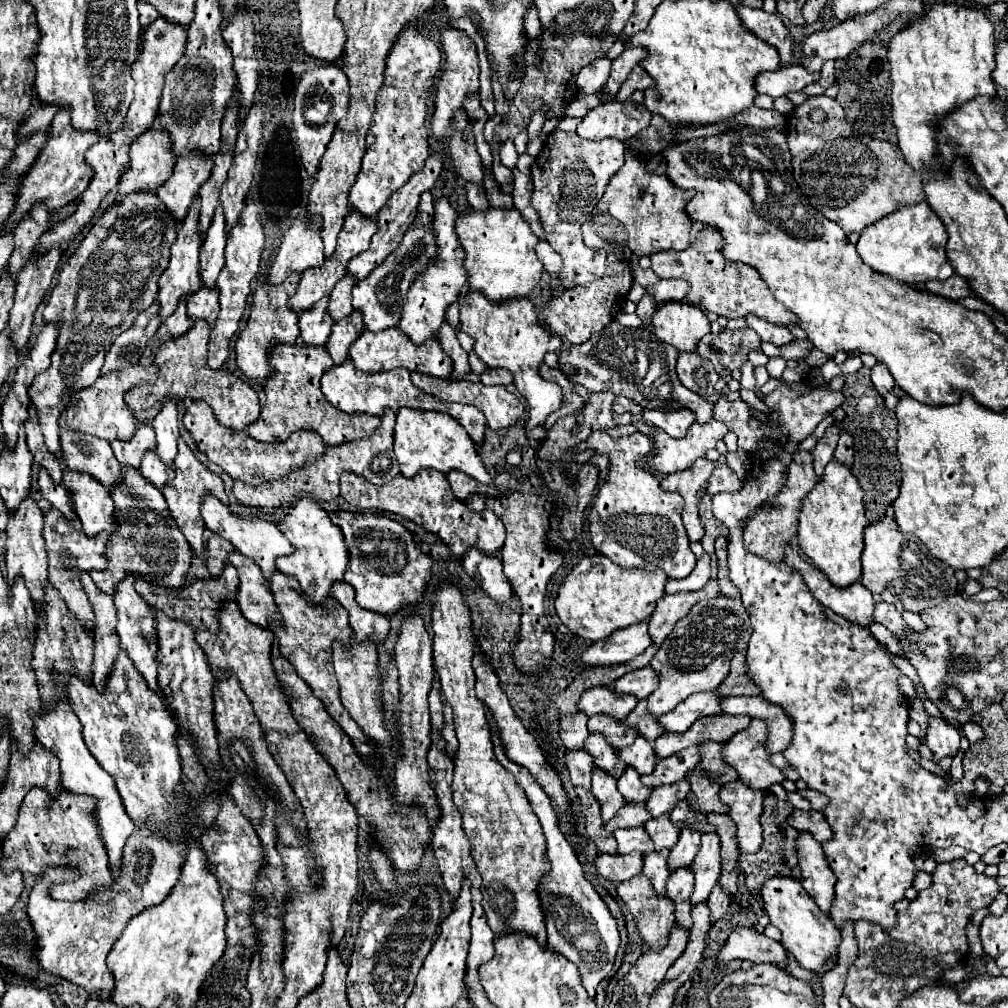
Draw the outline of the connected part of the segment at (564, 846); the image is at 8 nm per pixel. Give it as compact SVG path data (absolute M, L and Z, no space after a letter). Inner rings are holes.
M484 706L484 710L486 710L486 718L490 724L490 732L492 732L494 754L500 760L500 764L504 768L508 768L508 772L514 774L518 786L526 792L526 796L532 804L532 810L540 818L540 824L542 824L542 830L546 836L546 858L548 858L550 870L542 876L542 880L538 884L540 888L536 892L540 896L540 904L544 910L544 926L546 926L546 934L548 934L548 946L552 946L556 952L564 954L568 960L578 964L580 974L582 974L582 984L584 984L584 988L588 988L590 996L594 996L598 982L602 978L610 976L612 966L614 966L614 956L616 956L616 950L620 944L616 920L610 914L608 906L602 902L602 898L596 894L592 884L584 878L582 864L578 862L574 848L570 846L570 842L560 832L558 816L552 808L548 794L542 790L542 786L534 780L534 776L524 766L512 762L506 756L506 748L500 740L500 728L498 728L490 708Z

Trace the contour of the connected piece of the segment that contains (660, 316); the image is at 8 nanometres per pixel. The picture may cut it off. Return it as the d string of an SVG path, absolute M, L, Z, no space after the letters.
M660 302L652 314L652 324L654 334L680 352L692 352L700 338L710 332L706 314L686 302Z

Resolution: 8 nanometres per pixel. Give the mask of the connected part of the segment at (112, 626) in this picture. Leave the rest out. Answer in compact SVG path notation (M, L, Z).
M80 574L80 582L96 614L92 680L96 680L96 684L104 684L104 676L108 676L108 668L112 668L112 656L116 656L116 648L120 648L116 634L116 606L112 596L96 588L90 574Z

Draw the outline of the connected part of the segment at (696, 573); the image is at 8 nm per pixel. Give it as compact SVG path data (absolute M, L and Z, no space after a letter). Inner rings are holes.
M690 542L690 550L696 556L696 568L686 576L684 580L668 580L666 582L666 594L678 594L678 592L694 592L704 588L704 584L710 580L710 556L704 552L704 548L698 542Z

